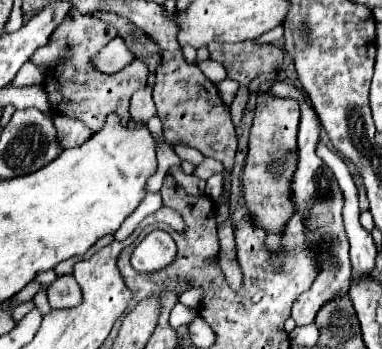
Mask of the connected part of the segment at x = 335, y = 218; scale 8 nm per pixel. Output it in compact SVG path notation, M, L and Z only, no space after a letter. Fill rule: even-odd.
M273 82L269 92L277 98L297 98L301 106L301 124L299 124L299 164L297 172L293 176L293 196L297 204L297 212L307 218L309 224L309 240L321 240L323 242L323 258L321 258L321 272L313 286L303 292L295 302L291 310L291 318L297 326L311 324L317 310L325 304L325 300L337 298L347 292L347 284L351 280L351 266L349 266L349 242L343 230L341 220L341 206L343 206L343 194L337 186L337 180L333 180L333 172L329 166L317 156L317 144L321 138L321 122L317 118L317 112L313 110L311 102L305 98L305 94L295 88L291 82Z

